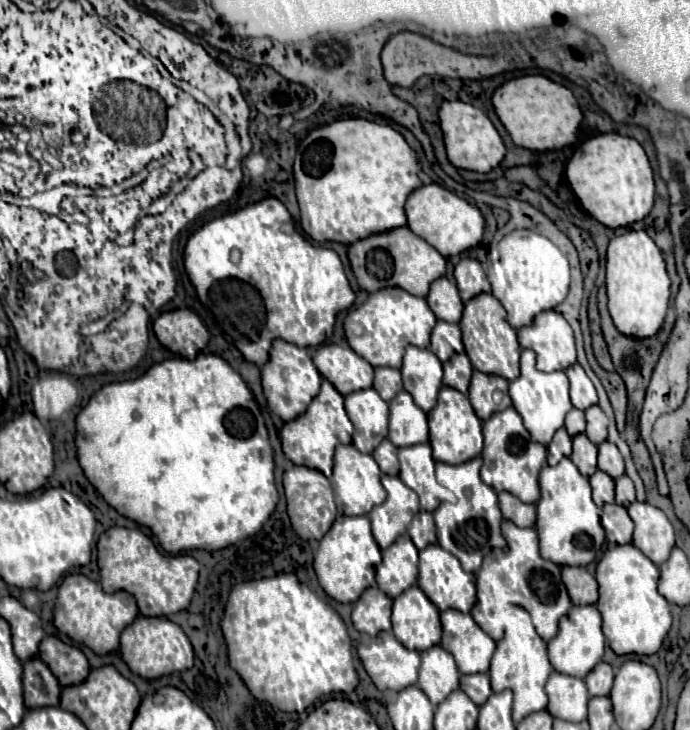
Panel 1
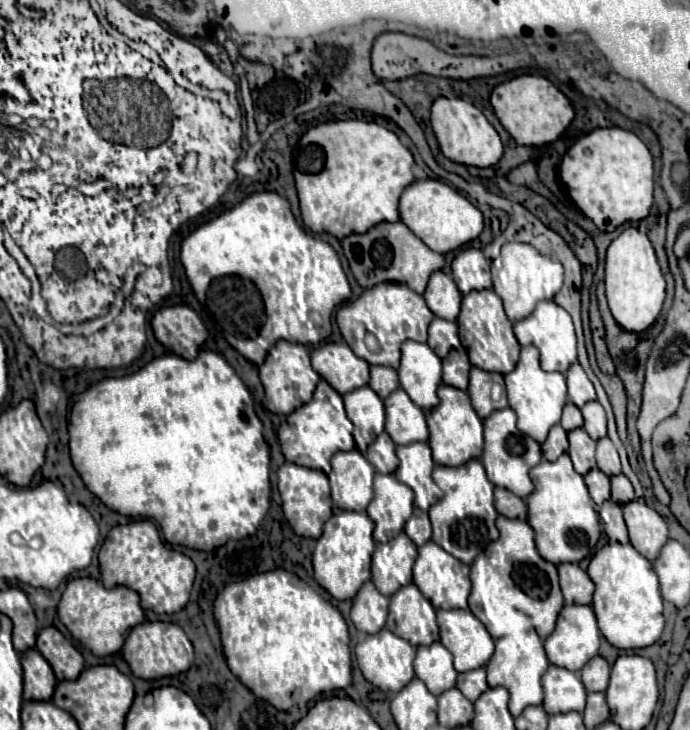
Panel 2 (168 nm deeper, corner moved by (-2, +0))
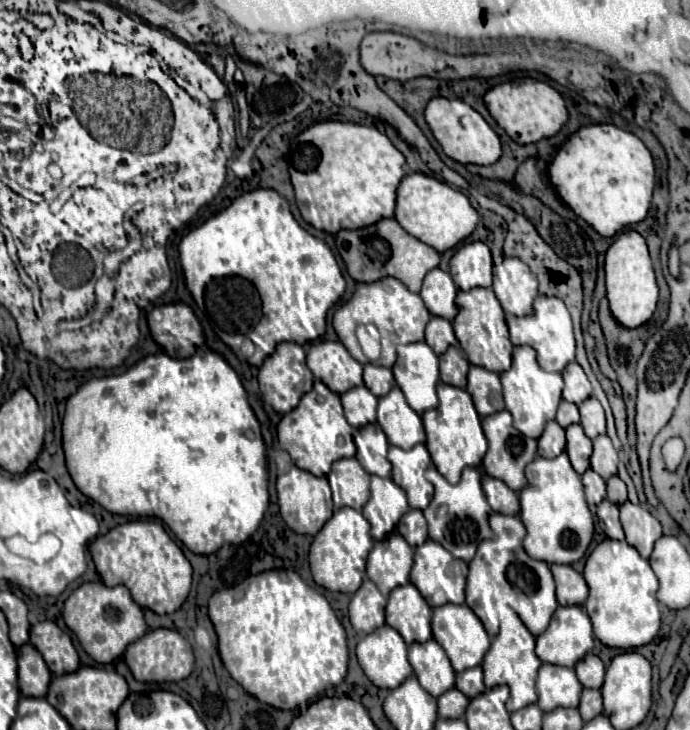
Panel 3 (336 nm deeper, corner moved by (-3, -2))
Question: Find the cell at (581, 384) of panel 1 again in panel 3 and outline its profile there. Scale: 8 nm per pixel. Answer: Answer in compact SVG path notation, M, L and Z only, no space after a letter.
M569 363L563 371L563 381L565 381L565 387L563 387L563 399L579 405L583 399L591 397L591 383L585 375L585 371L581 369L579 363Z

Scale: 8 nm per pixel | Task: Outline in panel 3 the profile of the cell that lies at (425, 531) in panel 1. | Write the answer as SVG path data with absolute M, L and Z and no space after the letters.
M409 509L397 523L397 531L411 547L419 547L427 539L427 521L419 509Z

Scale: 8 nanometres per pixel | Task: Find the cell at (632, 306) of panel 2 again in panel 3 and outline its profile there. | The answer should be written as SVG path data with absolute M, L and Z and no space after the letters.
M625 231L605 253L606 295L611 305L611 313L623 327L639 327L651 319L657 307L659 289L655 281L655 271L649 259L645 239L637 231Z

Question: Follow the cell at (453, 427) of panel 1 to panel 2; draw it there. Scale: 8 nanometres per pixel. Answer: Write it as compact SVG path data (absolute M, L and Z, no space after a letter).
M442 383L438 387L438 397L440 397L440 403L426 413L426 421L428 421L428 429L430 429L428 445L432 449L434 463L446 465L446 467L458 467L474 457L480 457L482 445L484 445L482 419L472 409L468 393Z

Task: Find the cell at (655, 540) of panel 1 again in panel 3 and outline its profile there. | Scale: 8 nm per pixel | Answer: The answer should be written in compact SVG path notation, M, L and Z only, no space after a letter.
M631 501L619 505L621 509L621 525L625 531L625 541L639 551L641 557L649 557L655 541L663 535L661 523L641 505L633 505Z

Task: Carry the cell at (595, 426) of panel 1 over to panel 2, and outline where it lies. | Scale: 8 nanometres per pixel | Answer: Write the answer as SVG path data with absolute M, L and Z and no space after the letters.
M590 401L590 405L584 405L582 417L584 417L584 429L594 441L606 437L606 413L602 405L598 405L598 401Z

